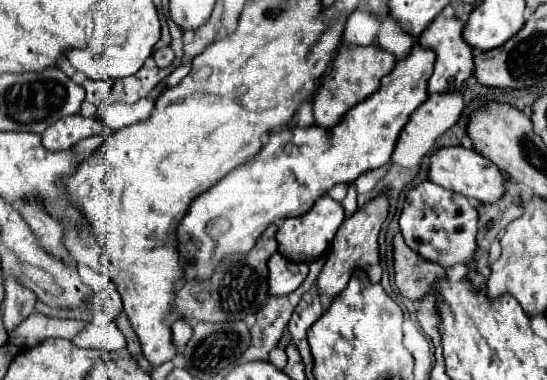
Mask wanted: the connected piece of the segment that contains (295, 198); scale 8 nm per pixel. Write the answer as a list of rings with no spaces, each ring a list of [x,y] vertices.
[[[418,43],[412,47],[410,57],[404,61],[398,61],[394,71],[386,75],[380,83],[380,89],[352,107],[342,121],[334,129],[322,129],[322,127],[292,127],[292,129],[282,129],[278,133],[272,133],[268,143],[260,149],[260,153],[250,159],[248,163],[238,165],[230,175],[226,175],[220,183],[210,187],[210,191],[204,191],[194,203],[190,205],[188,213],[178,225],[176,237],[178,237],[178,251],[186,257],[194,257],[194,273],[196,279],[206,279],[212,275],[214,267],[220,263],[220,259],[228,253],[246,253],[250,247],[254,247],[258,235],[264,233],[264,229],[278,221],[280,217],[298,217],[310,211],[310,207],[328,193],[334,185],[340,183],[354,183],[360,175],[382,169],[388,165],[390,155],[394,151],[394,143],[402,131],[402,127],[408,123],[408,117],[422,105],[422,101],[428,97],[426,93],[426,81],[432,75],[434,67],[434,53],[430,49],[422,49]]]

